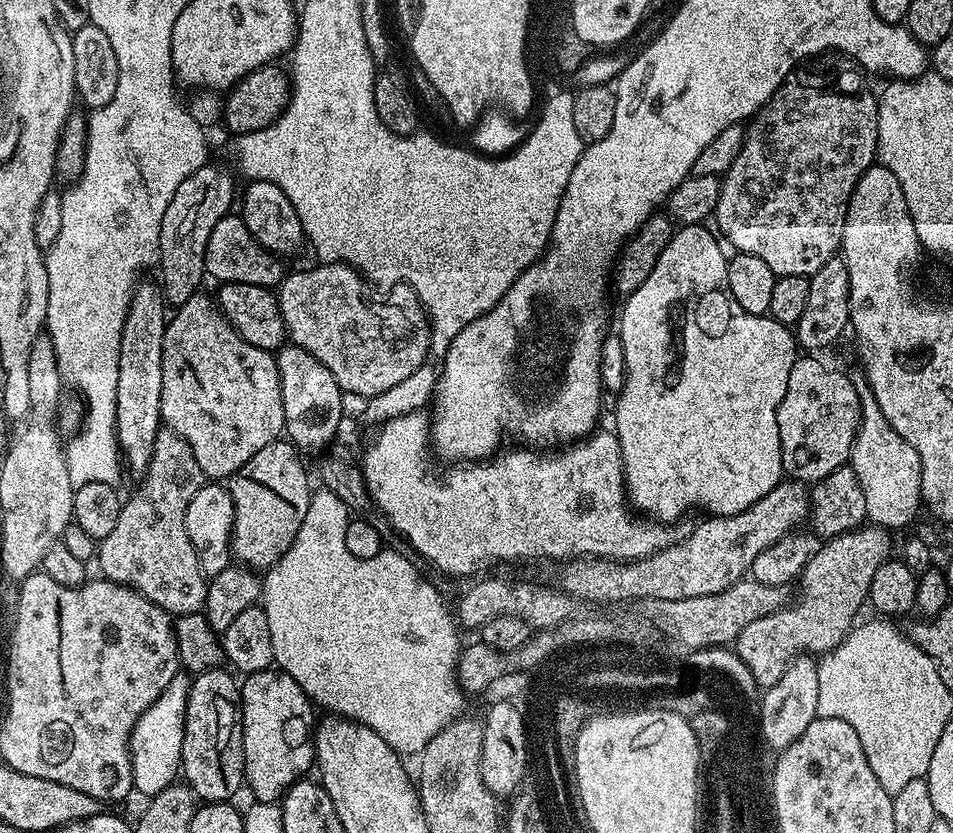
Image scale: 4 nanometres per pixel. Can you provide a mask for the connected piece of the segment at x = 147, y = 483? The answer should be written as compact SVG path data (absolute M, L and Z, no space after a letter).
M161 427L154 438L150 466L139 477L132 497L120 505L118 522L98 544L99 575L116 584L124 584L140 592L175 618L199 612L206 602L209 577L205 576L186 534L186 506L190 498L206 483L202 466L194 458L194 450L177 432Z

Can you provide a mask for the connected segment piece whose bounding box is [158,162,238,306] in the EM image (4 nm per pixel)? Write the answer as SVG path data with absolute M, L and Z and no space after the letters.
M215 162L204 164L198 170L194 170L194 174L190 174L190 178L186 178L186 182L178 186L178 190L174 190L174 198L170 198L166 214L162 214L158 284L169 305L182 305L201 291L200 283L206 280L204 263L206 242L210 242L210 230L214 230L221 218L229 215L234 208L238 184L236 188L237 177L233 176L226 169L219 168Z

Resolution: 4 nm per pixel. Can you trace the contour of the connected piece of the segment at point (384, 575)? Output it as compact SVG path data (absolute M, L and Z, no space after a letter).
M327 490L313 491L306 518L302 518L302 526L294 542L288 547L284 557L263 573L262 607L266 614L266 622L270 622L270 646L274 646L274 664L281 672L290 674L290 678L294 678L294 682L304 688L313 705L337 708L341 717L370 726L370 730L377 732L395 752L419 754L424 751L430 738L438 735L446 724L451 724L457 715L456 703L462 698L462 691L456 679L456 663L462 649L462 641L460 642L460 636L456 633L458 624L450 608L444 605L439 590L430 581L424 580L423 574L402 553L385 551L374 558L354 558L354 554L346 550L344 541L344 512L346 513L346 505L334 493Z

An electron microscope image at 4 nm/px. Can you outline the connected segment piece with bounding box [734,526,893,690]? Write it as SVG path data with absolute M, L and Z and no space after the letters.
M861 526L832 539L825 539L820 544L821 548L817 552L815 549L809 555L806 566L798 577L800 592L798 588L798 595L794 602L778 612L766 614L766 618L758 618L755 622L750 622L750 626L741 630L734 641L734 651L738 658L750 668L754 682L760 690L767 690L770 686L774 686L774 682L778 682L778 678L786 674L786 670L797 656L831 652L848 637L858 620L856 611L862 606L865 607L870 582L874 582L874 574L893 555L892 540L888 536L891 536L889 529Z

